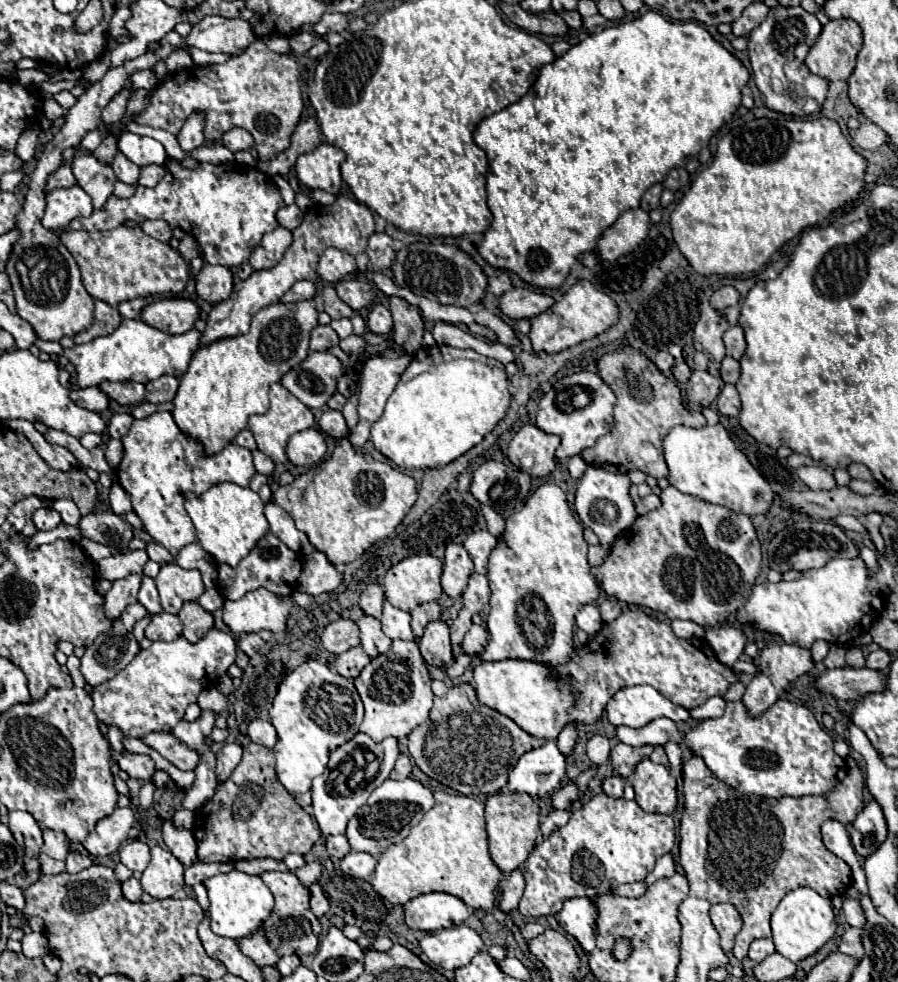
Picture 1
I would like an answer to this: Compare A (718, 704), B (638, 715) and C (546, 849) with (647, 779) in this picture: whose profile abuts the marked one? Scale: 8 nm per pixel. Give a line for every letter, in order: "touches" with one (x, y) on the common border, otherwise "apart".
A: apart
B: apart
C: touches (648, 811)

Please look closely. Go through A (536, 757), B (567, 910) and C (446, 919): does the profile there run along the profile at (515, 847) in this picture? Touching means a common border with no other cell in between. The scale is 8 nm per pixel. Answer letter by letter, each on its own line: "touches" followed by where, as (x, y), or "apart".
A: touches (520, 792)
B: apart
C: apart

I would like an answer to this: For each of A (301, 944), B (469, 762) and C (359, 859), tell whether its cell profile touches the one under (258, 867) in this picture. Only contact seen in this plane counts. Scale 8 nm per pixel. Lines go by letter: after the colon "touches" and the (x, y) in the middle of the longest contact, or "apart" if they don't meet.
A: touches (273, 870)
B: apart
C: apart

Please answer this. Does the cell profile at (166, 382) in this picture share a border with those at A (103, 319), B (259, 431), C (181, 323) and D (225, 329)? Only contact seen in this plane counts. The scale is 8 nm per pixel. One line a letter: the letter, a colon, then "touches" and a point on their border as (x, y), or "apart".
A: apart
B: apart
C: apart
D: apart

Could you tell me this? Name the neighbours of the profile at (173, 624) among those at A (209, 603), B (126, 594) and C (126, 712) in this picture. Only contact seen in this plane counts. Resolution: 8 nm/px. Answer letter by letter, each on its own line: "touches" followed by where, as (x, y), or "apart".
A: apart
B: apart
C: touches (167, 641)

